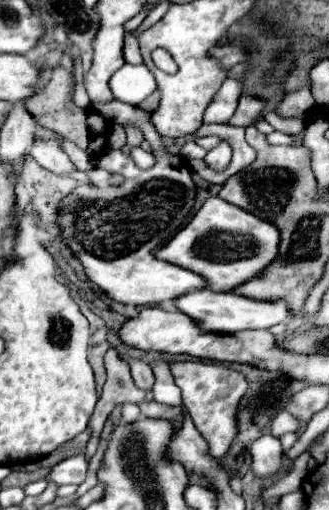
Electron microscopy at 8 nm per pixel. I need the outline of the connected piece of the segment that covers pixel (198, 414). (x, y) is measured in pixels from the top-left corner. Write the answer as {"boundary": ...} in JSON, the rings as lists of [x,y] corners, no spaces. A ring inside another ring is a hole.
{"boundary":[[[171,361],[171,373],[183,391],[183,405],[189,409],[199,433],[207,439],[211,455],[221,459],[237,437],[237,407],[247,391],[243,373],[215,361]]]}

